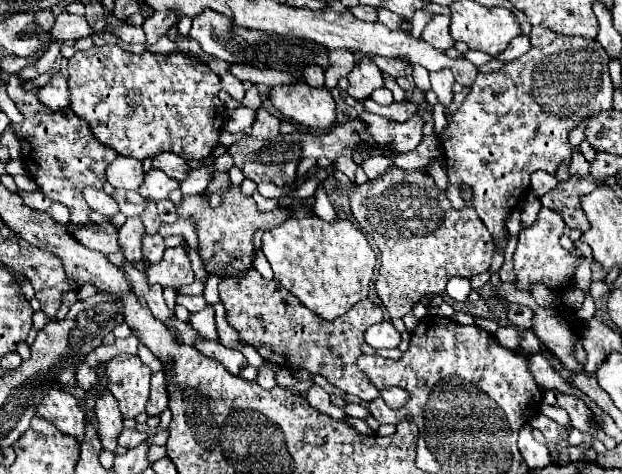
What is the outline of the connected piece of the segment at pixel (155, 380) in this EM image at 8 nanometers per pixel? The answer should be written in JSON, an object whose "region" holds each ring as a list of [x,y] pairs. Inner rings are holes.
{"region":[[[157,372],[151,376],[151,396],[147,402],[147,414],[159,416],[167,408],[167,392],[165,392],[165,374]]]}

